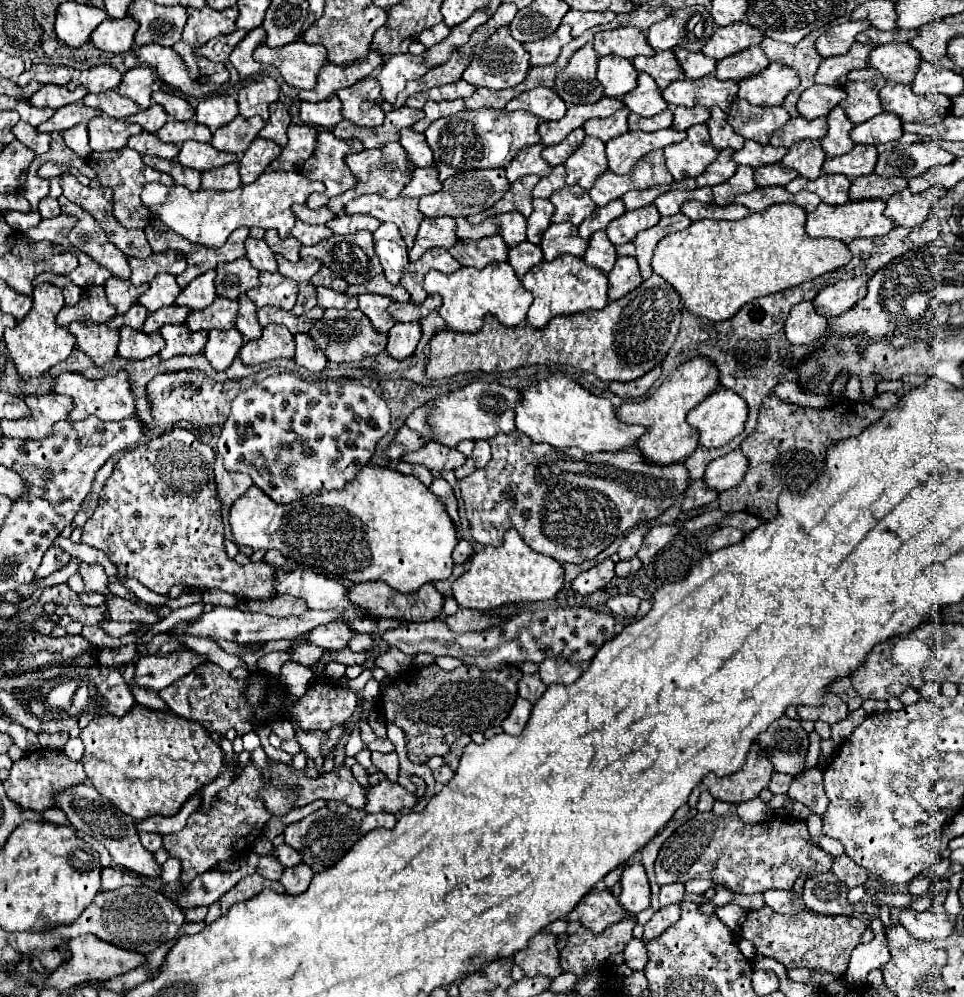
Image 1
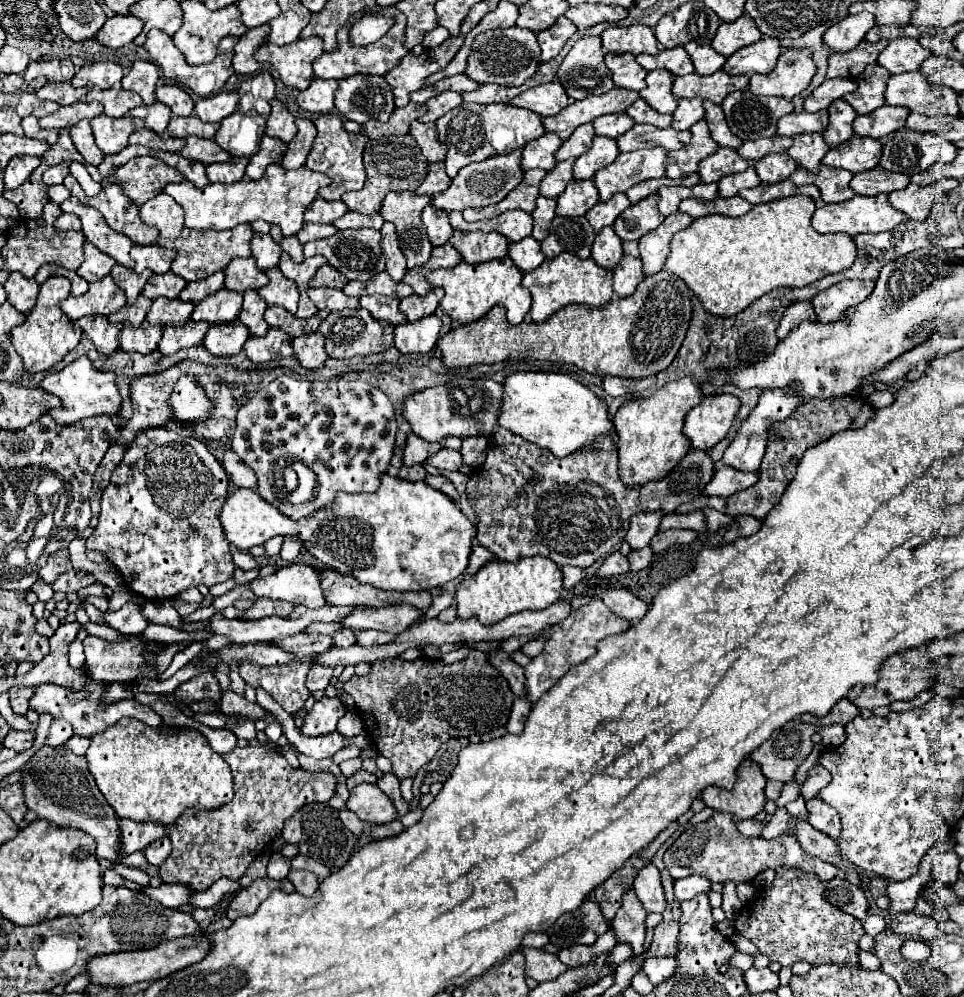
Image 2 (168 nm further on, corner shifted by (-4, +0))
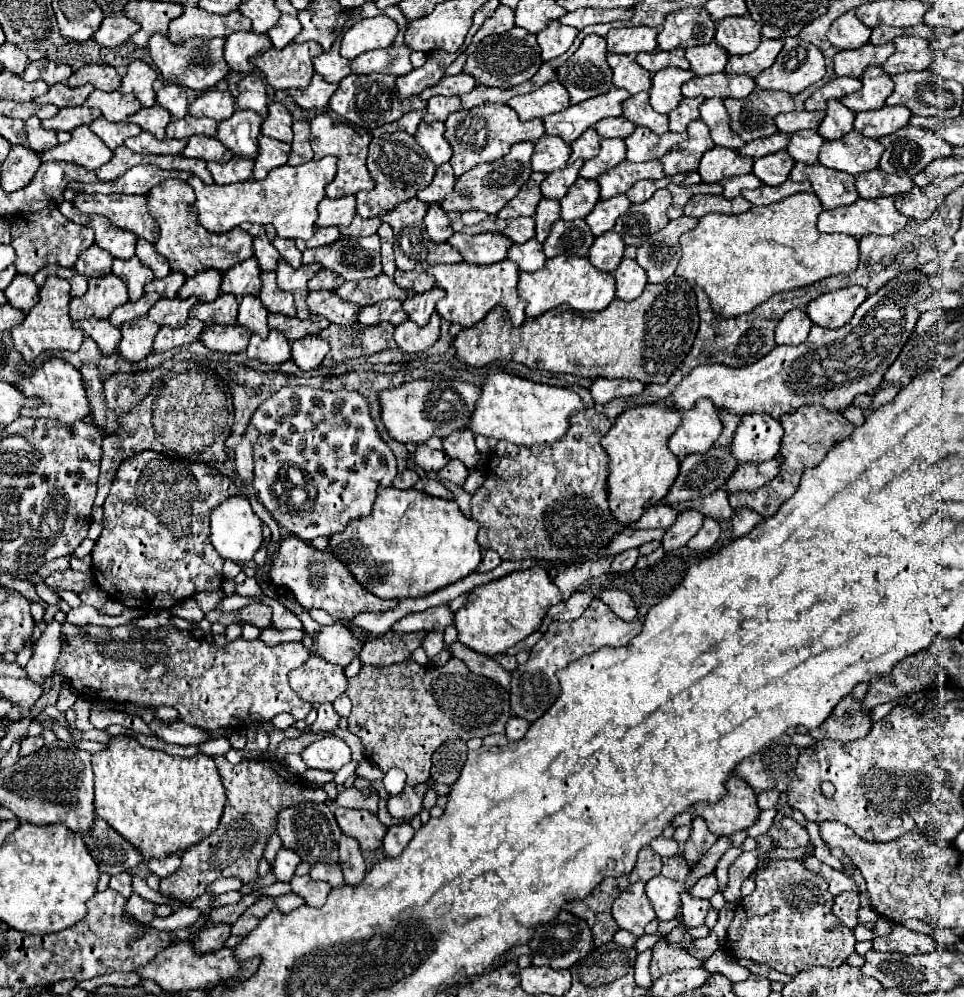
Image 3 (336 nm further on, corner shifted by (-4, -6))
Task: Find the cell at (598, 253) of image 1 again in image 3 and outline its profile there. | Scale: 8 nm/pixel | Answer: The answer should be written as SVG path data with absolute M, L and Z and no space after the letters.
M609 230L599 238L595 238L589 252L589 262L601 272L613 272L623 258L623 250L625 250L625 242L621 240L621 236Z

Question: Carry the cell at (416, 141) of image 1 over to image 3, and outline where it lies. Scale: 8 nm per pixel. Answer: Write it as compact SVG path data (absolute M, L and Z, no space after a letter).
M431 122L419 124L419 130L415 134L415 140L419 146L429 154L435 166L449 162L451 158L451 144L445 138L445 124L443 122Z

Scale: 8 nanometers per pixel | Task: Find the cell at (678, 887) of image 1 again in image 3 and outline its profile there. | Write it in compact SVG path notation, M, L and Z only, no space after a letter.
M707 874L707 876L703 876L703 878L701 878L689 892L691 892L695 898L711 898L715 892L719 892L715 874Z

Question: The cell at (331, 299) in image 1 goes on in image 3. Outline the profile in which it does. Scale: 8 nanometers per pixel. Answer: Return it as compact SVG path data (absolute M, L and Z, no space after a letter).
M329 290L309 292L307 306L309 306L311 314L325 316L329 322L339 324L339 326L353 324L357 320L357 316L359 316L359 310L361 310L359 306L341 300L335 292L329 292Z

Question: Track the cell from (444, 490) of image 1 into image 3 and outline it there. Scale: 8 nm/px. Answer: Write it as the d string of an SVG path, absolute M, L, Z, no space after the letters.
M421 478L415 484L415 488L421 490L421 492L425 492L425 494L431 494L431 496L439 496L439 498L447 498L447 500L453 498L453 494L439 480L433 480L433 478Z

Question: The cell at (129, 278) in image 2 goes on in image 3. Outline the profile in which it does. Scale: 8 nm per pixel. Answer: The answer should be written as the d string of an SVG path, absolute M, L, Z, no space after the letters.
M133 256L129 260L115 258L113 260L113 274L119 276L127 284L129 300L133 300L133 302L143 294L143 286L153 280L153 272L149 268L145 268L137 260L137 256Z

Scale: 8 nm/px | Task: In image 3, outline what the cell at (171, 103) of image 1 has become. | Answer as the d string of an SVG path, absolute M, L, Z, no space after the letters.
M167 84L163 86L159 92L157 92L157 102L167 108L173 118L183 118L187 112L189 112L189 100L187 100L187 94L181 86L175 86L175 84Z

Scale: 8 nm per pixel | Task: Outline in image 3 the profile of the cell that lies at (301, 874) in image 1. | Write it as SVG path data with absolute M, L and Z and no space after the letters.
M293 876L291 888L295 894L299 894L309 906L323 906L329 892L333 890L331 884L325 882L315 882L309 876Z

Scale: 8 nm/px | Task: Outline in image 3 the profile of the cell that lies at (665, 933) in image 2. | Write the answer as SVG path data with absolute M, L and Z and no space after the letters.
M659 940L653 948L653 960L651 960L651 980L659 980L663 974L669 974L677 968L693 968L703 966L705 960L693 958L685 948L671 946L667 940Z

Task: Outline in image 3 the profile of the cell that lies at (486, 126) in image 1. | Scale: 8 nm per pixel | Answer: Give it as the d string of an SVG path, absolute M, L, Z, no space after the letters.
M481 104L471 110L457 110L447 118L445 126L447 126L445 138L451 142L451 148L453 148L453 156L451 156L449 164L455 170L455 178L469 172L477 164L493 162L499 156L505 156L509 152L509 148L517 142L523 142L523 140L537 142L545 134L541 118L523 122L523 120L519 120L517 112L513 108L509 108L507 104Z

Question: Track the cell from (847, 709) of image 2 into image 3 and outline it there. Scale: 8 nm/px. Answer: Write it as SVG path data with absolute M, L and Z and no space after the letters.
M845 696L831 712L831 716L809 734L815 740L839 740L851 742L867 736L871 730L871 714L861 708L861 700L853 700L853 696Z

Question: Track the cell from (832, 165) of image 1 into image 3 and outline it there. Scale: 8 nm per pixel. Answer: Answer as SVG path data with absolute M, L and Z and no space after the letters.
M851 130L841 140L827 140L821 146L819 162L827 168L849 172L855 176L877 168L881 154L883 148L875 138L867 138L857 130Z

